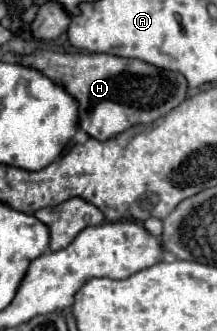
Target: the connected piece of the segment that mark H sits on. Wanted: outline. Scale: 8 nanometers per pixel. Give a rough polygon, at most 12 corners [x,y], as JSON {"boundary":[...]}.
{"boundary":[[35,51],[107,141],[187,99],[181,73],[107,53]]}

